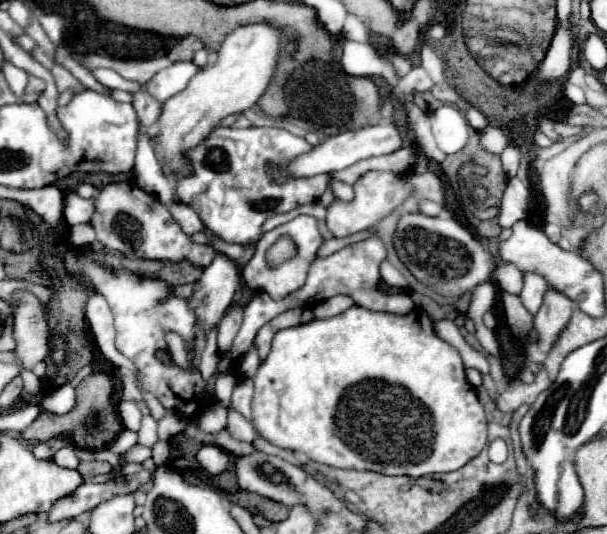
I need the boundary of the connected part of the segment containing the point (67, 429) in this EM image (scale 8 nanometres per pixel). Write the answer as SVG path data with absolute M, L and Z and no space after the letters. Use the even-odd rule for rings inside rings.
M106 374L88 376L78 386L76 394L78 394L76 396L76 406L68 414L58 416L58 414L42 410L40 416L26 428L22 438L28 440L28 442L46 442L50 438L66 434L66 436L72 438L72 442L78 448L104 448L104 446L108 446L114 440L114 436L122 430L116 408L114 408L112 400L110 400L110 396L112 396L112 380L110 380L110 376L106 376Z

